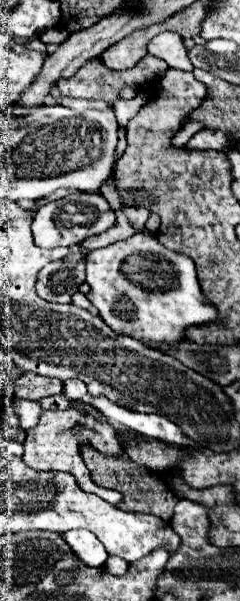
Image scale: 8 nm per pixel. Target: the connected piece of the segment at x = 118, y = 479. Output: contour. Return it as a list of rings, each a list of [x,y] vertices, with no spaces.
[[[88,446],[82,448],[82,458],[88,464],[88,470],[92,472],[92,480],[98,486],[112,488],[112,490],[118,490],[118,492],[124,494],[124,500],[120,504],[122,510],[128,510],[128,512],[148,512],[148,514],[160,516],[162,520],[170,520],[172,518],[174,506],[176,506],[178,498],[170,494],[172,490],[156,474],[148,474],[146,468],[138,466],[136,462],[132,462],[126,456],[124,458],[110,458],[110,456],[104,456],[104,454],[88,448]]]

